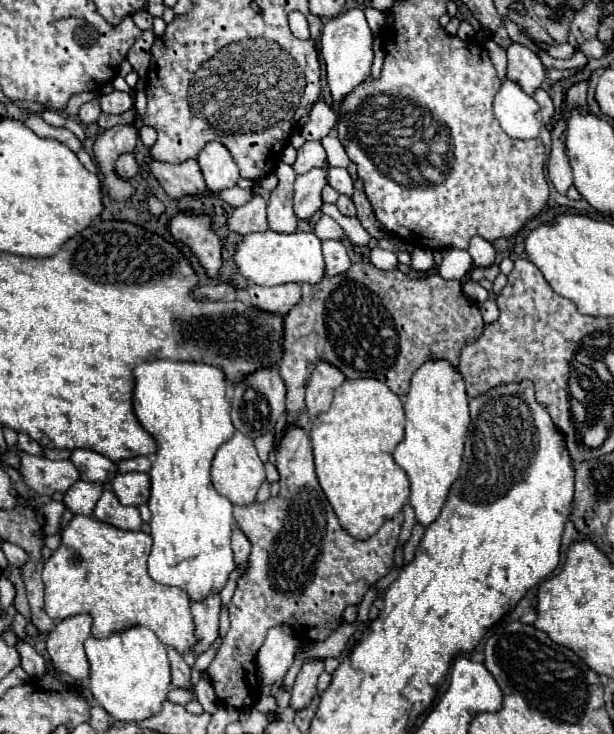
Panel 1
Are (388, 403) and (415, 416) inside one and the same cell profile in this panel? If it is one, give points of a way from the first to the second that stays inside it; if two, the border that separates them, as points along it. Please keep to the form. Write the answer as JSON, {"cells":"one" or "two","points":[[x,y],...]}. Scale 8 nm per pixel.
{"cells":"two","points":[[404,398],[405,436],[400,444],[396,446],[393,457],[396,464],[408,475],[411,490],[409,496]]}

